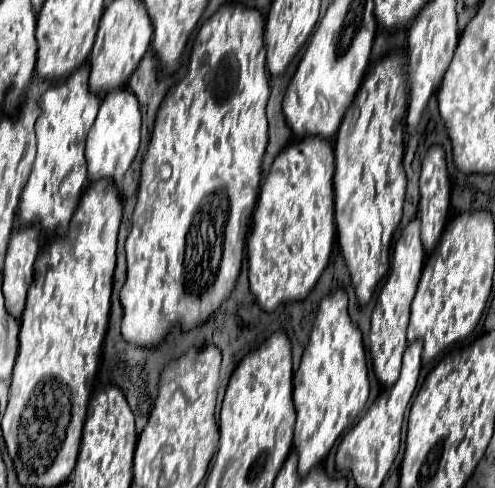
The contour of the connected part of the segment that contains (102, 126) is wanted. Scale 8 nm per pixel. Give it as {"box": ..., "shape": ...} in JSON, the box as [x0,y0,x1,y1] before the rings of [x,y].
{"box":[85,88,141,182],"shape":[[[127,88],[109,92],[103,98],[97,120],[87,136],[85,158],[87,158],[87,168],[89,168],[89,180],[93,182],[99,178],[113,178],[115,182],[119,182],[123,174],[129,170],[139,150],[139,140],[141,140],[141,110],[139,110],[135,94]]]}

